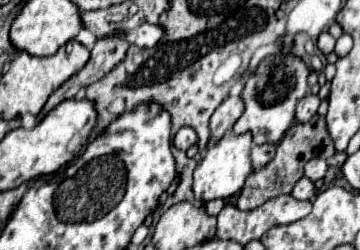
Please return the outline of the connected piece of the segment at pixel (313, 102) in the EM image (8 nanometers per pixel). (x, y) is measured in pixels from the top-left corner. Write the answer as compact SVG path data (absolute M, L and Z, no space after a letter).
M308 94L304 100L298 102L298 108L296 108L296 122L302 122L302 124L308 122L308 120L316 114L318 106L320 106L320 98L314 96L314 94Z

